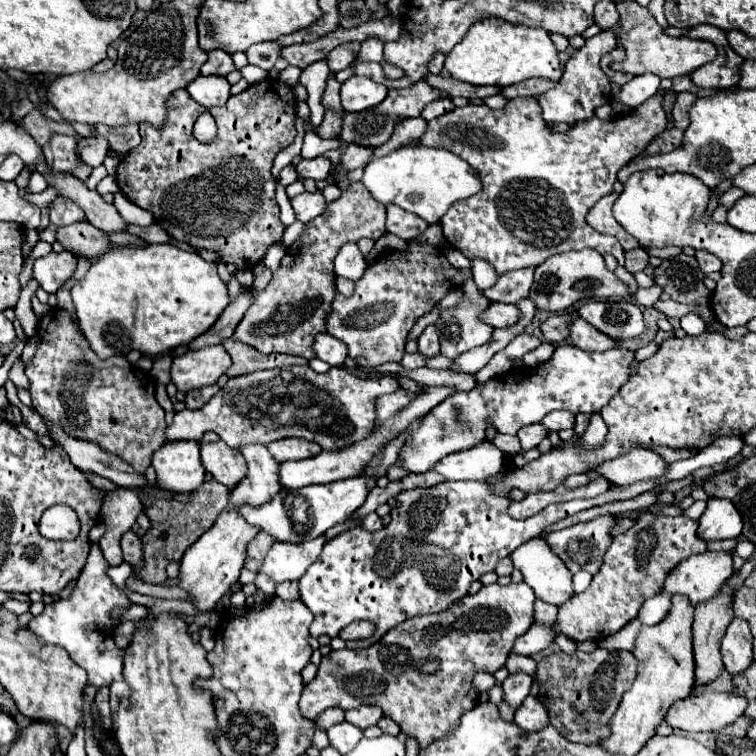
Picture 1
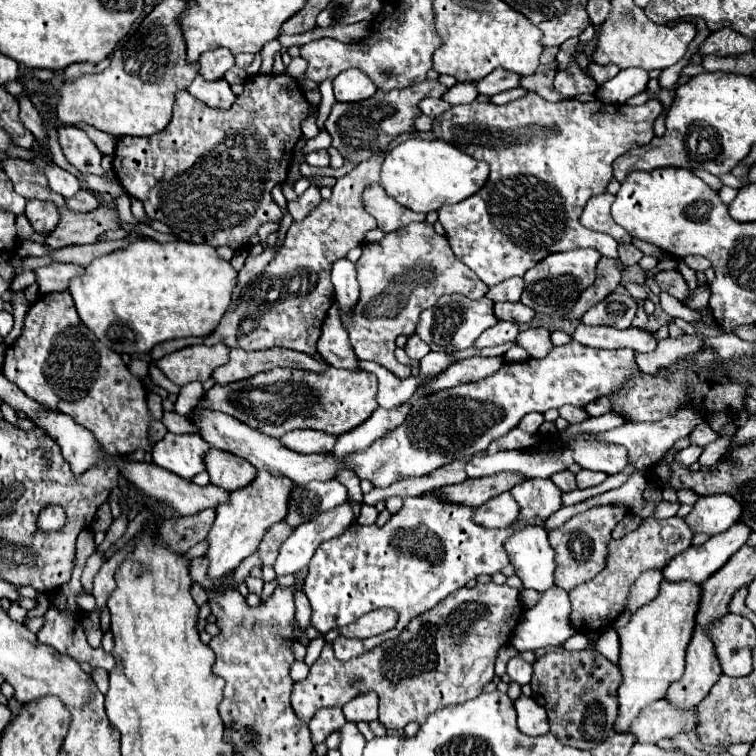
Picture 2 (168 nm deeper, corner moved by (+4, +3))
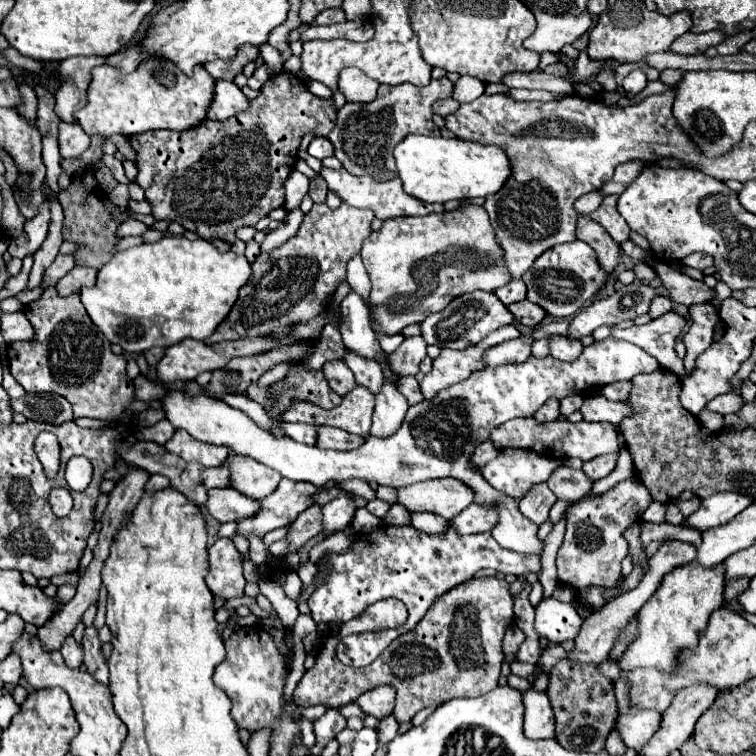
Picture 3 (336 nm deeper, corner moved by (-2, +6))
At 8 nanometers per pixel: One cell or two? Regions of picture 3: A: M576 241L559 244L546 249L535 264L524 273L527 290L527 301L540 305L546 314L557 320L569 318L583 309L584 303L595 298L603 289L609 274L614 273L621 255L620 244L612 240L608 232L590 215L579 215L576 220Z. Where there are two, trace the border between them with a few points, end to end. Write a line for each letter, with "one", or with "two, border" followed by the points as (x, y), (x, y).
A: two, border (577, 240), (582, 240), (591, 248), (599, 264), (609, 273)

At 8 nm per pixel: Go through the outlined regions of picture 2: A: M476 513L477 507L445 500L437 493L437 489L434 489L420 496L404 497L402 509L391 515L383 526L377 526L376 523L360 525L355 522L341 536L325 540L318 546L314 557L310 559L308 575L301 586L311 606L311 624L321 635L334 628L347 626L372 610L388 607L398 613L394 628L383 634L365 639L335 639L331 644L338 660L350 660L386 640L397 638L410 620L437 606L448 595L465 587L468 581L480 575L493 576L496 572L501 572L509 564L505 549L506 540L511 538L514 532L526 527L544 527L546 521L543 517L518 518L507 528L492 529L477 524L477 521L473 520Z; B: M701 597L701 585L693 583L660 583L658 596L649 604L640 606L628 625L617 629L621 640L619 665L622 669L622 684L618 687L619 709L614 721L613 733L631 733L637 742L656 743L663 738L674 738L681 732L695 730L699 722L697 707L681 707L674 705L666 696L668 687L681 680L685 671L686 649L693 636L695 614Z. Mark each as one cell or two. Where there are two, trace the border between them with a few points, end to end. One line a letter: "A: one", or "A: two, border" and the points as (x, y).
A: one
B: two, border (664, 697), (649, 703), (640, 711), (629, 728), (630, 732)

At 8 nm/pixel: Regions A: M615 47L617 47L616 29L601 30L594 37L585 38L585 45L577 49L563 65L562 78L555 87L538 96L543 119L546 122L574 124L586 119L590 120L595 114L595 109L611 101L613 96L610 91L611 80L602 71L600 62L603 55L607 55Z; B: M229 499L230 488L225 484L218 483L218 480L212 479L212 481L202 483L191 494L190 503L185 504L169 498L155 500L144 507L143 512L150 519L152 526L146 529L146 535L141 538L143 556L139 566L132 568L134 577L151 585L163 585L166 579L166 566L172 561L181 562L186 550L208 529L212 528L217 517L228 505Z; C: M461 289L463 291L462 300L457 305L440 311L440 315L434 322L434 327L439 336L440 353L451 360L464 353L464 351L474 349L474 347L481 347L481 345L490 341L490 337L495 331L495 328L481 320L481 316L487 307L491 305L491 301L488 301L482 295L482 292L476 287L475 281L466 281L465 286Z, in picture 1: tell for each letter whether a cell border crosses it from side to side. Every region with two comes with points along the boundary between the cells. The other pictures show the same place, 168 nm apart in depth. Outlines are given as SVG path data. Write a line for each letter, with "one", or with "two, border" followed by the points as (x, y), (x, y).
A: one
B: one
C: one

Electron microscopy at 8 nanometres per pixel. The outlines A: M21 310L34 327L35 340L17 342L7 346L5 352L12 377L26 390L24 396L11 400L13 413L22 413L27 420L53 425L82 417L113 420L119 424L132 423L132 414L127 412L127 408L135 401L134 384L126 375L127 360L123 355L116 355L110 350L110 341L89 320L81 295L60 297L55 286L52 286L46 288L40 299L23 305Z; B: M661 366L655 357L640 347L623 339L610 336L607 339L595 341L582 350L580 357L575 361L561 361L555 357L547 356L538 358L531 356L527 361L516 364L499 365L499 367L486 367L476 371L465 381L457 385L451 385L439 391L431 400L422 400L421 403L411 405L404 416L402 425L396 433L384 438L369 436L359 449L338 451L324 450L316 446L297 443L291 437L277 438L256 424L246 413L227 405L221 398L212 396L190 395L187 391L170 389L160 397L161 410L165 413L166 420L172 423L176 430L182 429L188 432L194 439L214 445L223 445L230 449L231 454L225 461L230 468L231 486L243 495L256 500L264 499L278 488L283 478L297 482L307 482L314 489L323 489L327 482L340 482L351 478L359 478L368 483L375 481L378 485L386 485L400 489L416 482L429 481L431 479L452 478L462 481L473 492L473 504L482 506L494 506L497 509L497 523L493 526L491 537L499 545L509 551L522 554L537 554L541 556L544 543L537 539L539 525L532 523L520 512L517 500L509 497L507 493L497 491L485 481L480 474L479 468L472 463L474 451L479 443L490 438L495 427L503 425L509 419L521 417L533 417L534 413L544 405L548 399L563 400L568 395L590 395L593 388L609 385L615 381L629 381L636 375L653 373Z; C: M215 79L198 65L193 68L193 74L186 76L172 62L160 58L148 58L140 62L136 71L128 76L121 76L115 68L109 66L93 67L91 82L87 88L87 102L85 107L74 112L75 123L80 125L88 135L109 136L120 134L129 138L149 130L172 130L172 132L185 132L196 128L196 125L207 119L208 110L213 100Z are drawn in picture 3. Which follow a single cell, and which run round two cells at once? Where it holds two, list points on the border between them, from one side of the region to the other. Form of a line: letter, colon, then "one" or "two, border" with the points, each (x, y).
A: two, border (26, 392), (47, 391), (60, 394), (71, 406), (72, 414), (75, 417)
B: two, border (231, 452), (246, 455), (262, 462), (274, 468), (283, 477)
C: one

